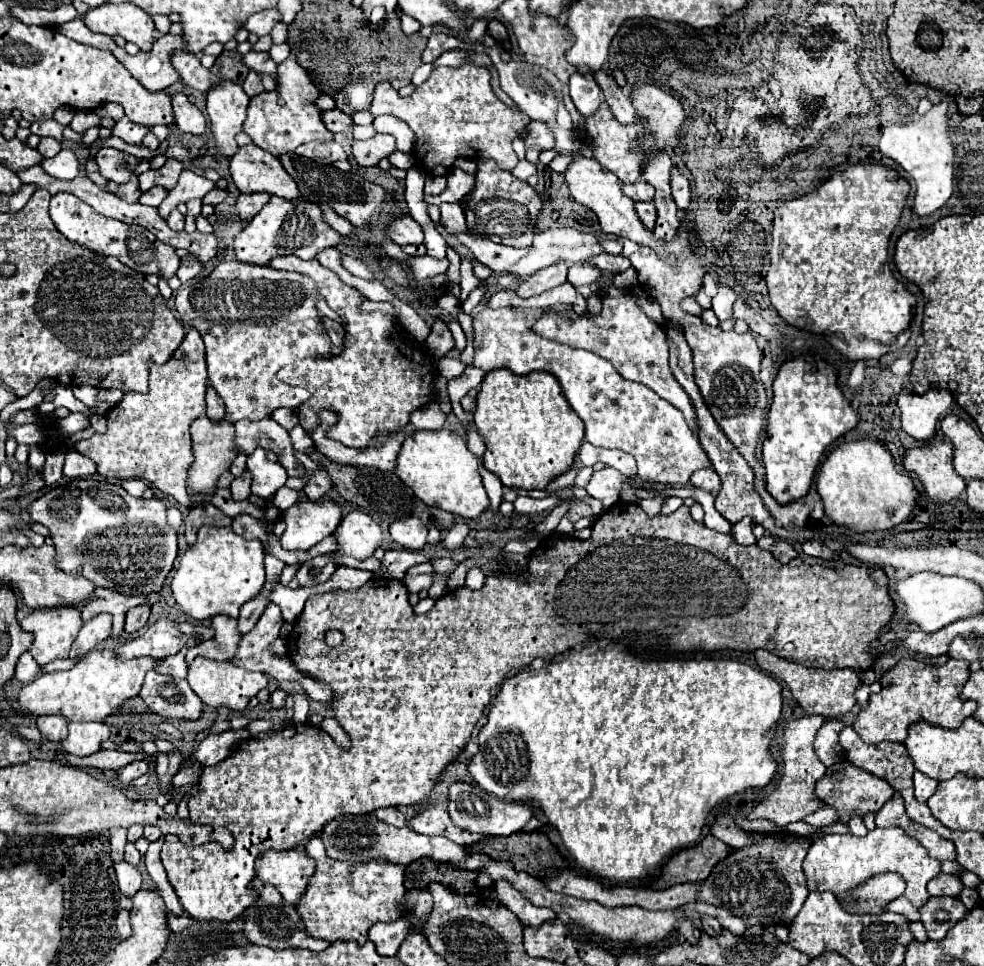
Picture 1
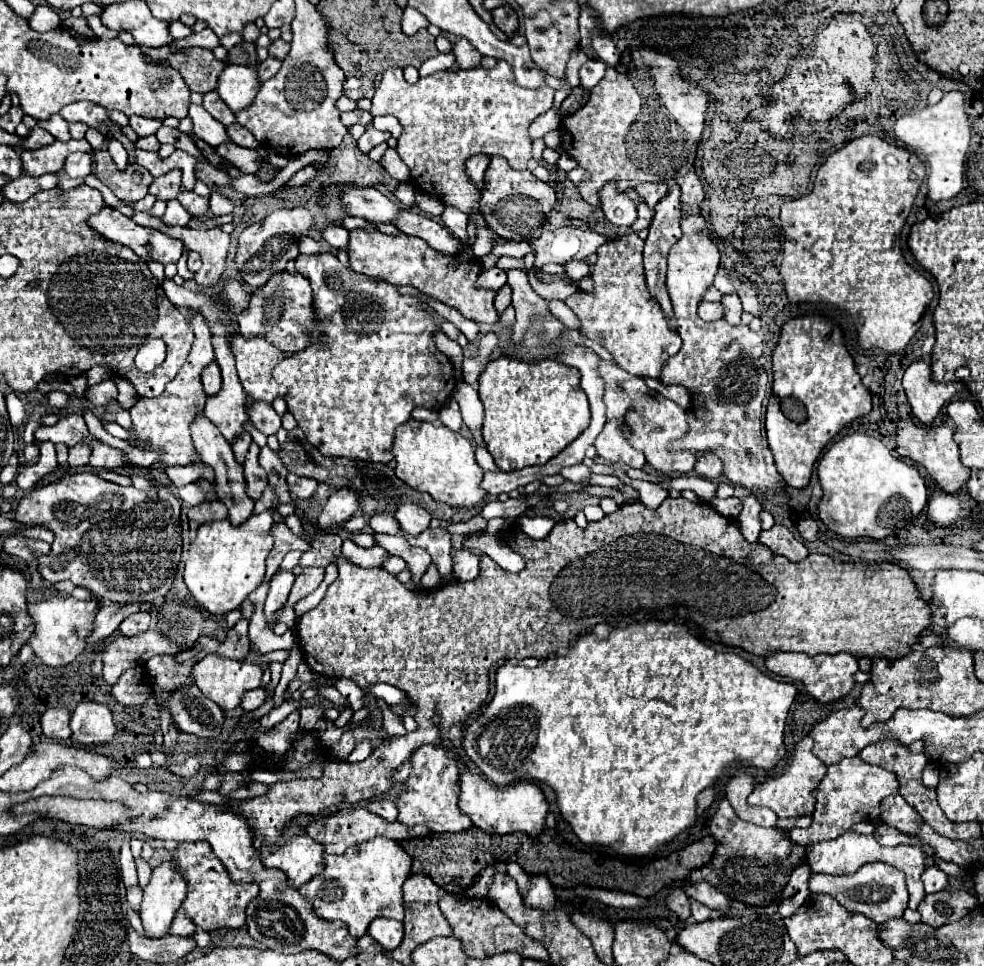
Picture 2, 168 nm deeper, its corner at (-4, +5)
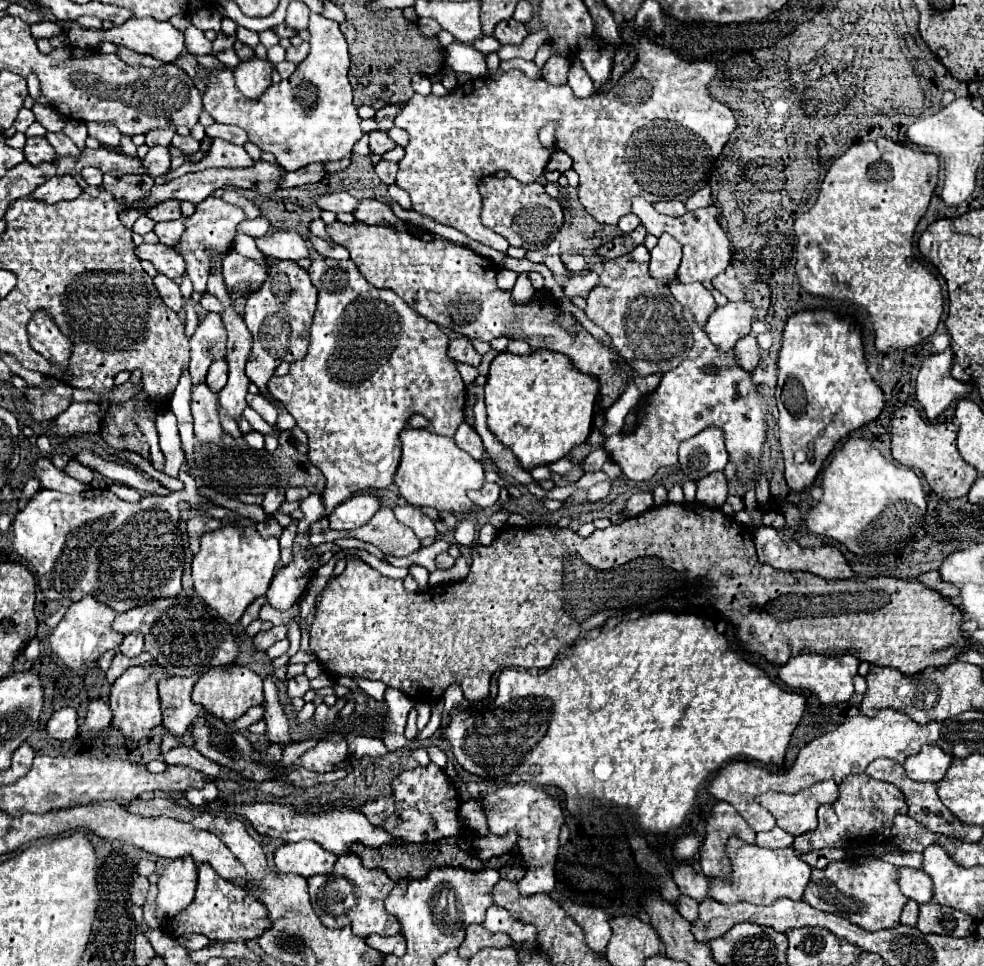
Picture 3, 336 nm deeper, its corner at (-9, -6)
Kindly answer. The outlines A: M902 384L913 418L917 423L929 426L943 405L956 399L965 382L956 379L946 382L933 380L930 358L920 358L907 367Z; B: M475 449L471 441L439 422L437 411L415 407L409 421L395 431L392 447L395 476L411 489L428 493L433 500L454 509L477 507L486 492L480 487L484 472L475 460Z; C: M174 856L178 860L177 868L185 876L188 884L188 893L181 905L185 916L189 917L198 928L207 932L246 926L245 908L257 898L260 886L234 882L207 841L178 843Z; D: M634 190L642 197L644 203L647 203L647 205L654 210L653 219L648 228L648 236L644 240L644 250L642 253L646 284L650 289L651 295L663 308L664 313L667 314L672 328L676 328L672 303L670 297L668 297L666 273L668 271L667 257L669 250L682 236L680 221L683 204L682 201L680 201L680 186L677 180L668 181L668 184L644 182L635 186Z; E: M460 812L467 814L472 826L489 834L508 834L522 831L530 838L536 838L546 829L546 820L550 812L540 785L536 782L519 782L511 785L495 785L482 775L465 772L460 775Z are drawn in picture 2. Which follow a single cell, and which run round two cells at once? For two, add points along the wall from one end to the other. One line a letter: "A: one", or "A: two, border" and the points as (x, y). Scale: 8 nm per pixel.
A: one
B: two, border (411, 418), (421, 421), (438, 421)
C: one
D: two, border (668, 184), (668, 192), (653, 208)
E: one

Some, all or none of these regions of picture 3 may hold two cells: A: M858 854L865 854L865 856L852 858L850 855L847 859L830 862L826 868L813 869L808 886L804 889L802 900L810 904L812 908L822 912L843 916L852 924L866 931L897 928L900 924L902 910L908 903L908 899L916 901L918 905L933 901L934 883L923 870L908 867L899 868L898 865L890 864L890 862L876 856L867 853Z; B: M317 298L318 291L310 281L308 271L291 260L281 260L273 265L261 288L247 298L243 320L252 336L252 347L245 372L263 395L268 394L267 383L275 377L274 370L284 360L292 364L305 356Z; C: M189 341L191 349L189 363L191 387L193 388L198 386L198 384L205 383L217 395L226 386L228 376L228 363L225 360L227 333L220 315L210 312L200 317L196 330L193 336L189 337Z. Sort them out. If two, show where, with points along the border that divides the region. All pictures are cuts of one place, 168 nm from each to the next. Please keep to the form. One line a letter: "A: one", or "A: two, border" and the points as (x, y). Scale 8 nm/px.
A: two, border (899, 868), (897, 883), (899, 889), (908, 898)
B: one
C: two, border (224, 359), (217, 359), (207, 369), (205, 382)

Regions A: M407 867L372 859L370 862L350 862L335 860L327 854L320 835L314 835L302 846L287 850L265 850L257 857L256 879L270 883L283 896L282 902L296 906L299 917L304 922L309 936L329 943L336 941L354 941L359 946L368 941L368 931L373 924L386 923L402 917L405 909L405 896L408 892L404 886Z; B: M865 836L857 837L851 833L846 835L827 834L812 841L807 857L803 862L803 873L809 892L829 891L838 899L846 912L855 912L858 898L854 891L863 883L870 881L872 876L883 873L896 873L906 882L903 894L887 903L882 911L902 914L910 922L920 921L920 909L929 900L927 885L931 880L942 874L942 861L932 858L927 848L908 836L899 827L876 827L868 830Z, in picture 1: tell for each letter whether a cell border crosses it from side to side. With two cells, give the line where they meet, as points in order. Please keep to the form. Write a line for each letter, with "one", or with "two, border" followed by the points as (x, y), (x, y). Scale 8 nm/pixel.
A: two, border (301, 846), (314, 860), (315, 869), (308, 879), (306, 890), (296, 906)
B: one

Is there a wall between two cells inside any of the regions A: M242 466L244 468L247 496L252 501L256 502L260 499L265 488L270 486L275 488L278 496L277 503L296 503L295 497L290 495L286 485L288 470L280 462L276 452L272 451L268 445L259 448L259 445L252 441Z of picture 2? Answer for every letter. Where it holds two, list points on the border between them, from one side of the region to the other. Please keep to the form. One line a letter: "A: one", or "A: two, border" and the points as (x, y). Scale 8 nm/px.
A: two, border (260, 448), (257, 462), (267, 473), (268, 485)

